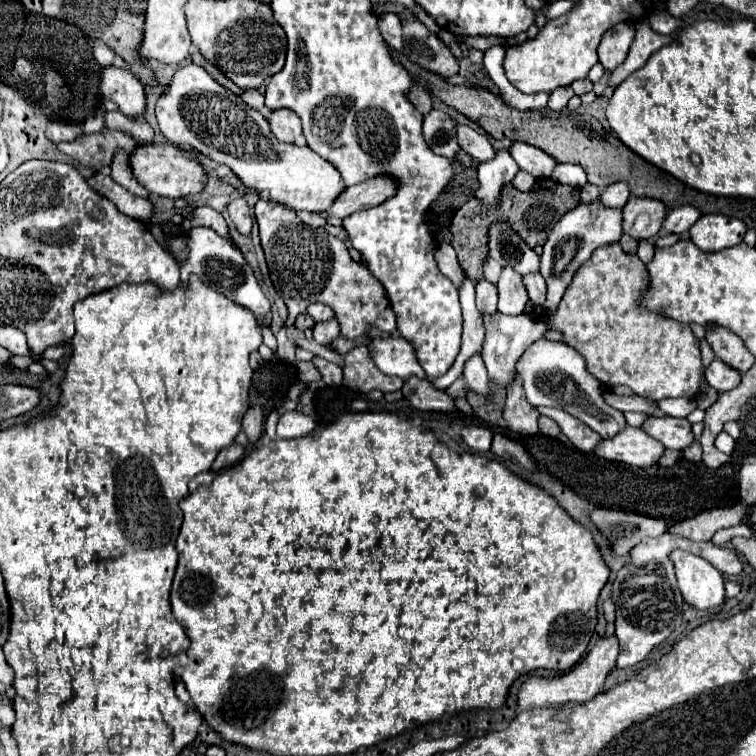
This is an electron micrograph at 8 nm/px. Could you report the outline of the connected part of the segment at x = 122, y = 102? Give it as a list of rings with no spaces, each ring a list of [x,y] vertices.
[[[104,66],[100,72],[100,94],[102,98],[116,102],[120,112],[126,116],[136,116],[144,112],[144,86],[126,68]]]

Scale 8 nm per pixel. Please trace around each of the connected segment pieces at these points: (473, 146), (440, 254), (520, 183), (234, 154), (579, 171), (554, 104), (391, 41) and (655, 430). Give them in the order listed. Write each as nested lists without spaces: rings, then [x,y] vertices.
[[[456,126],[456,136],[458,136],[458,144],[464,152],[468,152],[470,156],[474,156],[478,162],[486,162],[494,158],[494,148],[490,144],[490,140],[482,134],[478,134],[476,130],[472,130],[470,126]]]
[[[446,242],[444,244],[438,244],[438,248],[436,248],[436,264],[438,264],[440,272],[446,274],[456,284],[456,288],[462,284],[464,272],[460,268],[458,258],[456,258],[456,252],[454,252],[454,248],[450,244],[446,244]]]
[[[518,172],[516,176],[514,176],[514,180],[512,180],[512,186],[514,188],[518,188],[520,192],[528,192],[532,186],[534,186],[534,182],[536,182],[536,178],[534,176],[530,176],[528,172]]]
[[[194,62],[176,70],[168,92],[156,102],[156,118],[162,134],[176,146],[194,146],[204,156],[226,164],[244,186],[266,192],[270,200],[292,210],[324,212],[346,190],[342,176],[308,146],[272,140],[264,116],[242,102],[240,96],[222,88],[210,74]]]
[[[558,164],[552,172],[552,178],[560,184],[568,184],[568,186],[574,186],[574,188],[582,188],[582,186],[588,184],[584,168],[574,166],[574,164]]]
[[[558,88],[550,94],[550,100],[548,100],[548,108],[554,110],[554,112],[560,112],[562,108],[566,108],[568,100],[572,98],[572,88]]]
[[[382,14],[378,18],[378,30],[382,38],[388,42],[388,46],[402,52],[402,28],[400,28],[400,18],[396,14]]]
[[[654,416],[644,422],[644,430],[670,450],[686,450],[696,440],[692,434],[692,424],[686,418],[672,418],[672,416],[656,418]]]

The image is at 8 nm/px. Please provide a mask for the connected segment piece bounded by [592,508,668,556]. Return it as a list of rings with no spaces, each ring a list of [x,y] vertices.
[[[596,508],[592,512],[592,522],[598,530],[612,542],[618,556],[626,556],[642,538],[654,538],[666,532],[666,522],[658,518],[648,518],[642,514]]]

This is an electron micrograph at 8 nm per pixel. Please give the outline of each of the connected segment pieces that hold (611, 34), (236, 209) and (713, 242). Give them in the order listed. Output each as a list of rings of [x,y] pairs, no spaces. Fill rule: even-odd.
[[[618,22],[612,26],[604,36],[598,46],[598,60],[600,64],[612,72],[622,60],[626,60],[628,48],[634,40],[634,26],[630,22]]]
[[[238,196],[238,198],[234,198],[228,204],[228,214],[230,214],[232,222],[236,224],[236,228],[242,234],[250,234],[250,230],[252,230],[252,218],[250,218],[250,210],[248,210],[248,204],[246,204],[244,196]]]
[[[706,214],[690,228],[692,242],[704,252],[718,252],[742,242],[746,234],[746,224],[738,218],[728,218],[722,214]]]

